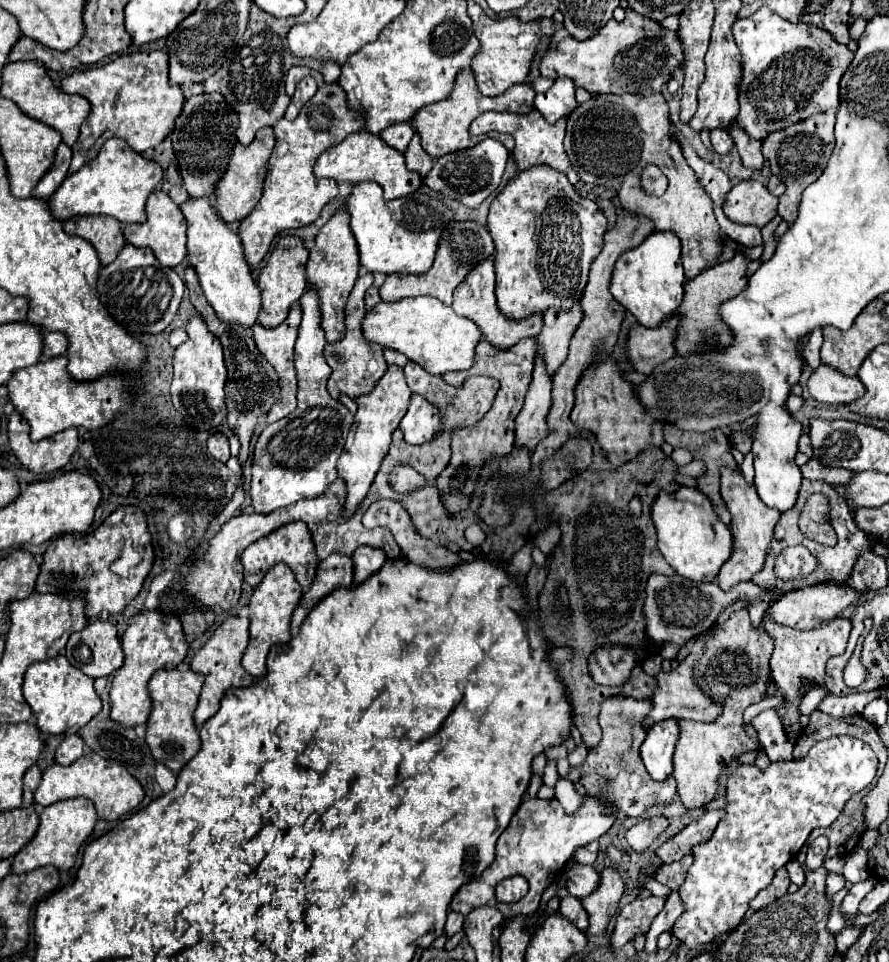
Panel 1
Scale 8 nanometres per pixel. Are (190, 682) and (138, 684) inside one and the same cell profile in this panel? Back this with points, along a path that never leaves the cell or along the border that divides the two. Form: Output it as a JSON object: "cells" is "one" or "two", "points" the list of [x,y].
{"cells":"two","points":[[147,722],[152,710],[152,700],[148,687],[150,679],[160,669],[172,670],[177,668]]}

